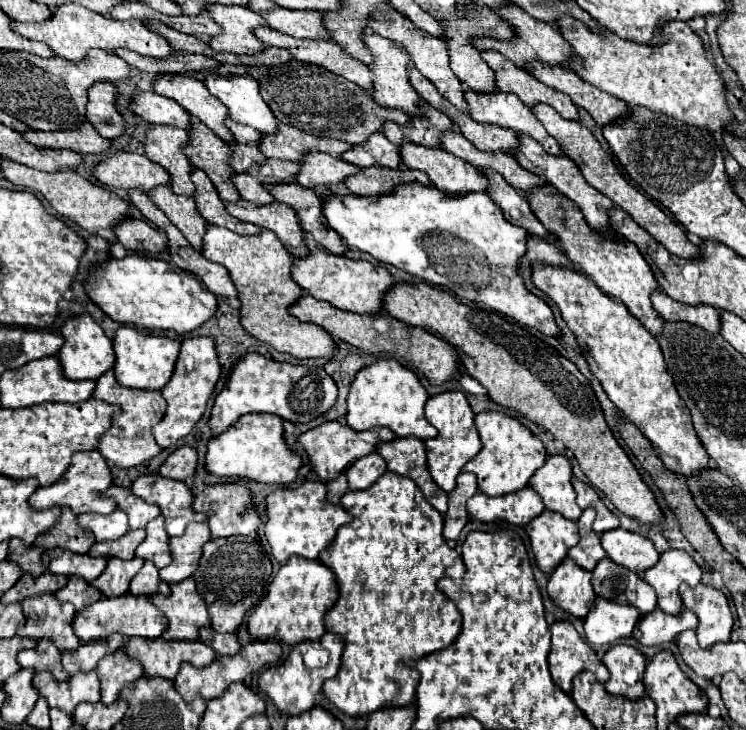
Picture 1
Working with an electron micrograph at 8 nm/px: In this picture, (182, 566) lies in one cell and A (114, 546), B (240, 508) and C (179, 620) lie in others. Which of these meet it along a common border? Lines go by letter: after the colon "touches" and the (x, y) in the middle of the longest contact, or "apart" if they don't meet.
A: apart
B: touches (209, 529)
C: touches (180, 580)

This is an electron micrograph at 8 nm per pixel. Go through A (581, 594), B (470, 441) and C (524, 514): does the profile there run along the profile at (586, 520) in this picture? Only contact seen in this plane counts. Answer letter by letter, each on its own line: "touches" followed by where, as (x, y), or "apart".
A: touches (578, 564)
B: apart
C: apart

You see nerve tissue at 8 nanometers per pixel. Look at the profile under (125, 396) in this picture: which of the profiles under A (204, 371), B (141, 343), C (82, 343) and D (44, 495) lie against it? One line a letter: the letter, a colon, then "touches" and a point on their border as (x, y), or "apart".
A: touches (159, 420)
B: touches (131, 387)
C: touches (104, 373)
D: touches (104, 457)

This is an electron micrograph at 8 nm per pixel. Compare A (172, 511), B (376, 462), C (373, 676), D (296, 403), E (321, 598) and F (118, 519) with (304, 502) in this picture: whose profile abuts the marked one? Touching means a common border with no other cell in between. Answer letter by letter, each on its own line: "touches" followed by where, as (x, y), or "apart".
A: apart
B: apart
C: touches (338, 528)
D: apart
E: touches (298, 555)
F: apart

